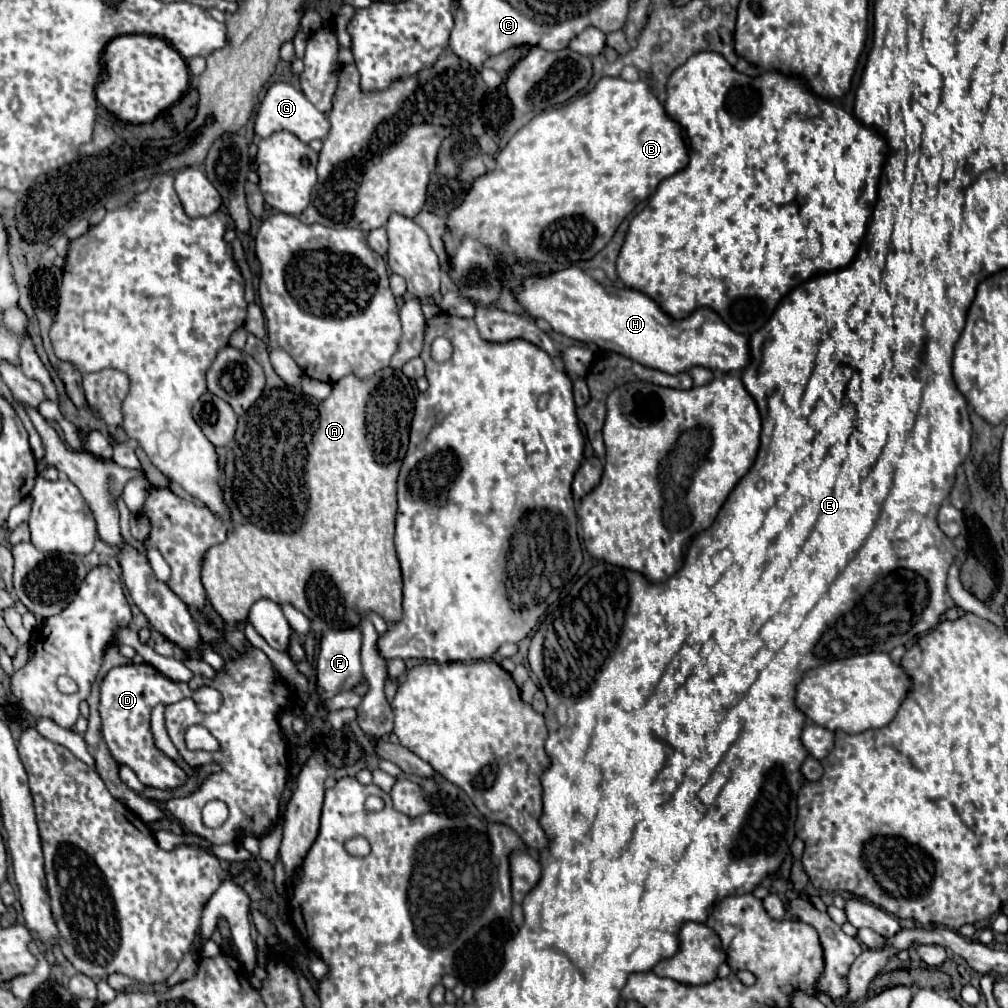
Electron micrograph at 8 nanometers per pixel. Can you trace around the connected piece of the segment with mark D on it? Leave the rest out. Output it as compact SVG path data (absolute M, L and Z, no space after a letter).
M128 664L116 666L104 676L100 684L98 704L98 712L102 718L100 732L116 764L132 768L144 786L166 790L186 782L186 772L154 746L150 732L150 712L156 704L172 704L182 698L188 698L190 694L192 690L188 688L188 684L172 682L166 676L162 676L156 668L134 668L132 664Z

